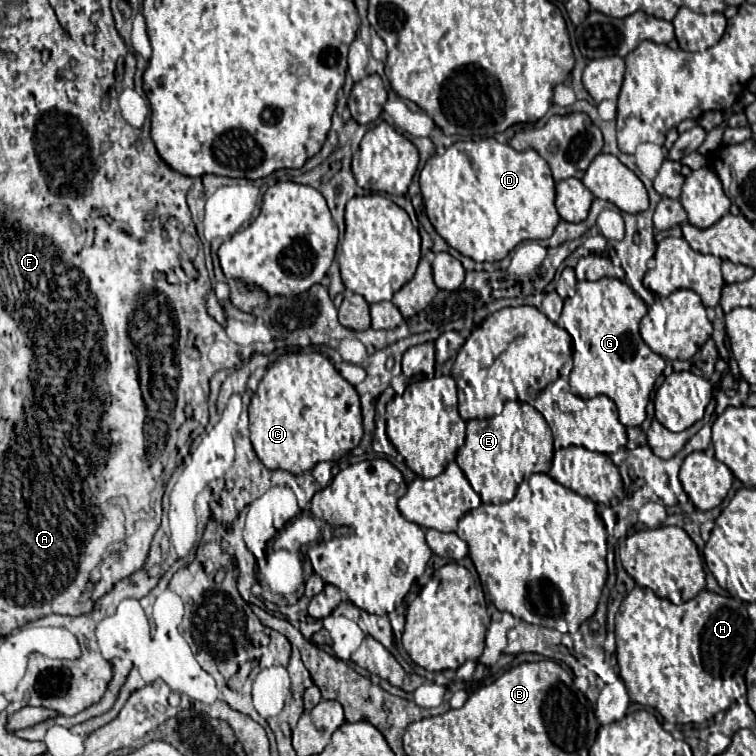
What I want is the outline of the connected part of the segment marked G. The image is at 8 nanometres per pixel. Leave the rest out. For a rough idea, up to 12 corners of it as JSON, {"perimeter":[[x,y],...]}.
{"perimeter":[[580,281],[558,327],[572,393],[642,425],[666,361],[638,333],[630,285]]}

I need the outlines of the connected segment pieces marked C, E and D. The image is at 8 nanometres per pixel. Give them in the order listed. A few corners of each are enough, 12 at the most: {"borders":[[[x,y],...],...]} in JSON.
{"borders":[[[288,353],[250,401],[268,469],[302,475],[360,439],[360,397]],[[532,405],[466,421],[456,463],[482,503],[550,471],[552,431]],[[452,143],[420,171],[436,233],[484,263],[560,221],[536,151]]]}

